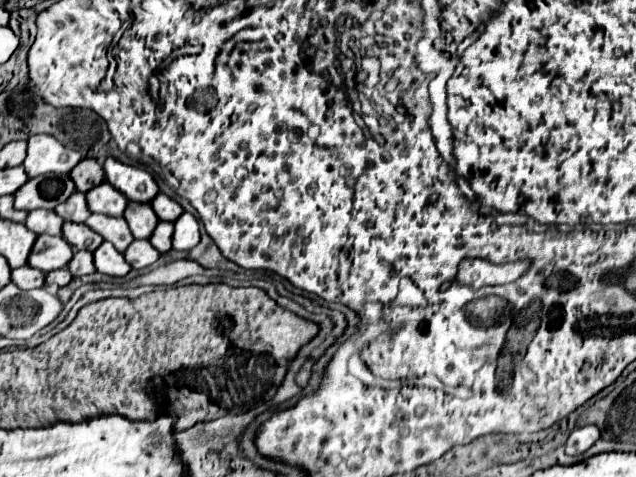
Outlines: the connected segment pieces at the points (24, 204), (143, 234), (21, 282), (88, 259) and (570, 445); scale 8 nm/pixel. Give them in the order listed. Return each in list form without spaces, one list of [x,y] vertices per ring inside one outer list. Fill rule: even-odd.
[[[44,175],[28,179],[24,187],[20,187],[14,197],[16,209],[34,211],[34,209],[54,209],[64,203],[76,191],[72,179],[68,175]]]
[[[128,203],[128,209],[124,213],[126,223],[130,225],[130,231],[134,239],[150,239],[158,225],[158,217],[150,205],[140,205],[140,203]]]
[[[20,267],[20,269],[12,269],[12,283],[16,283],[20,289],[38,289],[44,285],[46,273],[34,269],[34,267]]]
[[[76,251],[70,265],[68,265],[70,273],[74,277],[82,277],[82,275],[90,275],[96,271],[94,267],[94,259],[92,259],[92,253],[90,251]]]
[[[596,425],[578,427],[570,433],[570,437],[566,441],[566,455],[580,455],[580,453],[588,451],[598,439],[600,439],[600,429]]]

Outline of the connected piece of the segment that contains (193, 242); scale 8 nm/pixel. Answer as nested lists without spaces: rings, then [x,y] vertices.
[[[182,213],[176,221],[174,221],[174,249],[176,251],[190,251],[192,247],[196,247],[200,243],[200,227],[198,221],[192,213]]]

